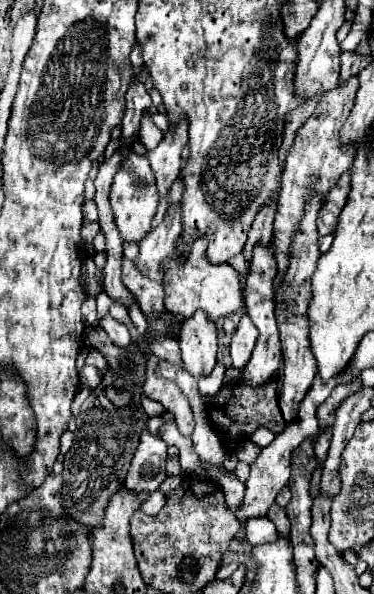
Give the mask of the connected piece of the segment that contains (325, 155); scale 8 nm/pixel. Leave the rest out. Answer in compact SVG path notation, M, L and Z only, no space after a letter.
M352 77L350 81L344 83L344 87L336 87L334 91L326 93L326 97L322 97L322 101L318 103L314 115L300 127L294 145L290 147L286 167L282 173L282 191L278 199L278 213L274 221L274 239L272 239L272 247L276 251L276 261L278 261L276 285L288 269L288 251L294 231L298 229L298 221L302 219L302 201L306 201L306 197L310 197L314 189L326 195L336 185L338 177L352 167L356 151L342 149L338 141L340 139L338 131L350 113L350 105L354 105L352 101L356 97L356 91L358 91L358 77Z

